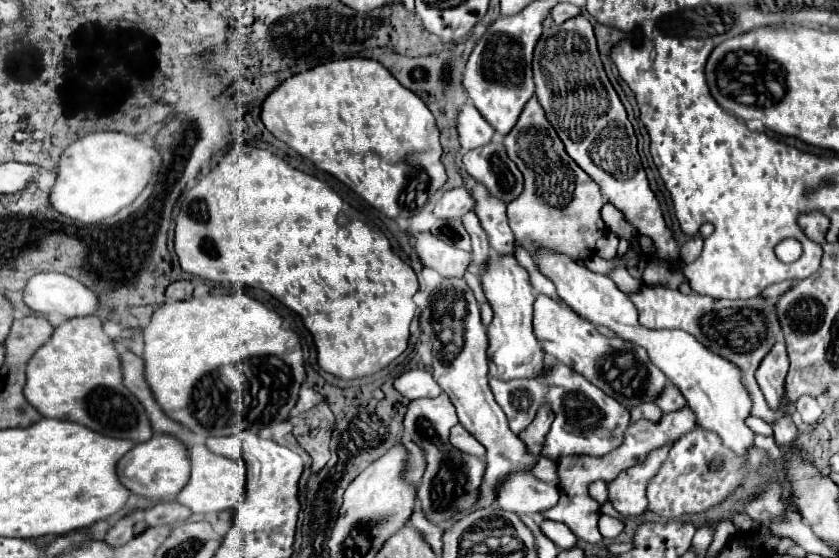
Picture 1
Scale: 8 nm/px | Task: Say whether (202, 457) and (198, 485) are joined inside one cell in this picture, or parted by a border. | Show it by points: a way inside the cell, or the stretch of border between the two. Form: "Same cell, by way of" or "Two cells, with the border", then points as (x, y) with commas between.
Same cell, by way of (200, 471)

